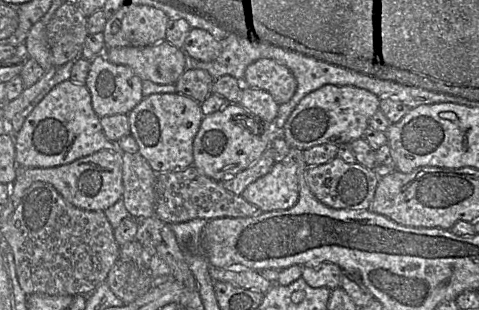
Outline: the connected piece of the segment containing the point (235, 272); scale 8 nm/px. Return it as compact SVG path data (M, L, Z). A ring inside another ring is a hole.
M211 266L210 275L214 282L228 282L237 287L260 291L264 294L273 285L272 282L261 275L260 271L246 267L218 268Z

